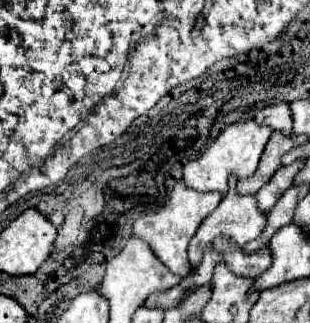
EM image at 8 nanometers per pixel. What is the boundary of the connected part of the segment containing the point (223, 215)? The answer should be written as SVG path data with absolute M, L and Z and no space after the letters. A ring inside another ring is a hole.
M229 178L229 190L227 194L223 196L223 200L219 202L219 206L205 218L205 222L199 226L199 230L195 232L195 236L191 238L189 242L189 262L191 262L191 268L195 270L197 264L201 262L201 256L203 256L203 248L215 238L215 236L227 236L237 248L243 248L249 240L255 240L263 226L265 226L265 214L261 214L257 210L257 202L255 202L255 196L239 196L237 190L235 190L235 178Z

